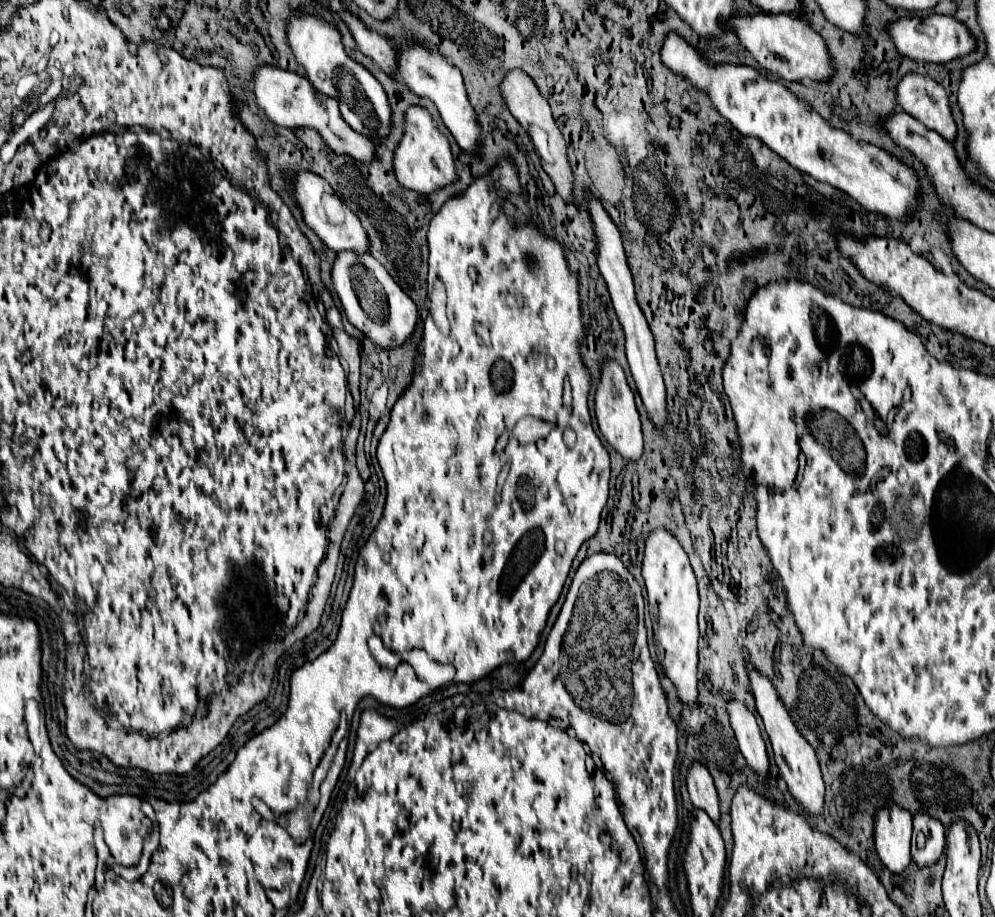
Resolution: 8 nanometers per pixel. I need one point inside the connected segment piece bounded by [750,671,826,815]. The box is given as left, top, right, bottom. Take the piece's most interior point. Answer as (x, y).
(799, 767)

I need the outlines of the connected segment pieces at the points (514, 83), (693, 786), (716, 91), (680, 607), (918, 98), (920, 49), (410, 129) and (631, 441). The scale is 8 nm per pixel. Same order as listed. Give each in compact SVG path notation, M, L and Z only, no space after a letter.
M512 69L510 73L504 75L502 83L500 83L500 95L502 99L506 101L510 113L520 121L520 125L526 129L526 133L530 133L532 137L532 143L536 147L536 153L540 155L542 159L542 167L544 171L552 177L558 193L566 199L566 201L572 201L572 171L570 171L570 163L568 163L568 157L566 157L566 143L564 143L564 137L562 133L558 131L556 127L556 121L550 113L550 105L548 101L540 95L536 83L522 71L522 69Z
M694 763L690 767L688 791L690 791L692 805L700 811L706 811L710 815L710 819L714 819L718 823L720 821L720 799L718 799L716 787L714 787L714 781L704 765Z
M674 31L666 35L660 47L660 61L674 75L690 81L698 91L706 93L714 109L730 121L734 129L742 135L764 141L798 171L842 189L868 211L890 219L912 215L916 203L916 173L886 151L858 143L848 133L828 125L808 103L800 103L782 83L766 79L746 65L710 65L694 45Z
M654 531L646 537L642 577L648 591L648 609L652 617L654 629L654 647L656 655L666 669L666 675L676 687L678 701L686 707L698 705L698 585L694 571L690 567L688 555L680 547L680 543L668 531Z
M908 73L898 81L894 93L898 107L918 119L924 127L930 127L948 141L956 137L948 95L934 79L920 73Z
M930 15L930 17L906 17L906 19L896 19L892 25L886 27L888 37L892 39L896 51L908 59L922 61L922 63L946 63L956 57L962 57L970 53L976 45L974 37L970 31L956 21L954 17L948 15Z
M408 107L404 113L404 135L394 151L394 175L402 187L428 195L452 181L456 181L456 169L446 135L438 129L436 121L424 107Z
M606 361L604 363L602 383L596 391L596 419L598 419L598 427L600 427L602 435L612 445L612 449L626 463L638 463L642 453L644 453L644 437L642 437L640 417L638 417L638 409L636 409L636 403L634 403L634 393L628 387L626 375L616 361Z

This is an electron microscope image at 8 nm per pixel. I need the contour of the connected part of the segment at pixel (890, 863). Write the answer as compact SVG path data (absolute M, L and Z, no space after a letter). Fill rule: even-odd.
M900 807L880 809L876 815L876 851L882 863L902 875L912 863L912 815Z

